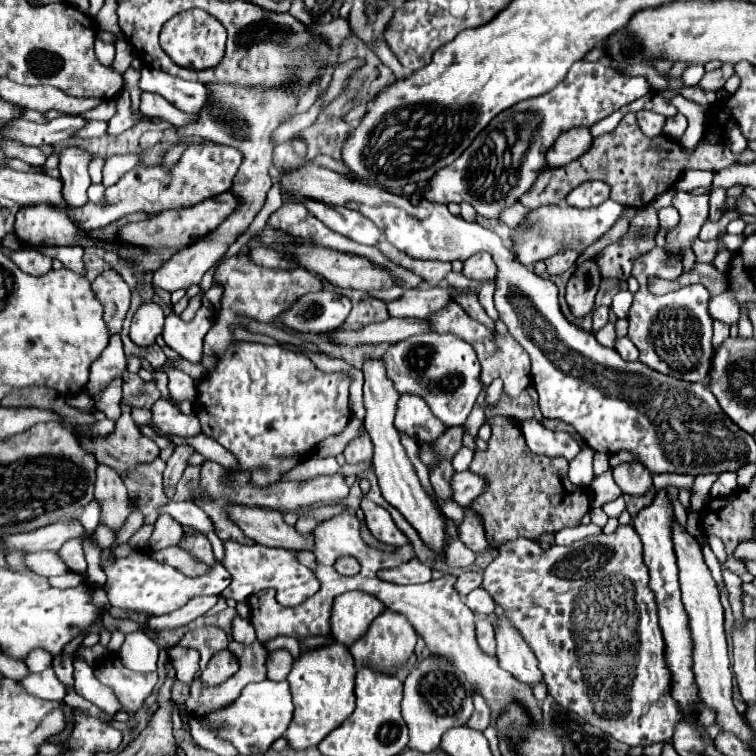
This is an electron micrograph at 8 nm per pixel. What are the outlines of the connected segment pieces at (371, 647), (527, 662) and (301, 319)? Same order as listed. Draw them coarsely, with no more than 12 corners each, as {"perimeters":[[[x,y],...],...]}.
{"perimeters":[[[385,610],[349,648],[357,668],[393,674],[417,634]],[[495,608],[499,666],[519,682],[543,680],[537,658]],[[321,290],[297,298],[277,322],[303,334],[337,330],[347,296]]]}

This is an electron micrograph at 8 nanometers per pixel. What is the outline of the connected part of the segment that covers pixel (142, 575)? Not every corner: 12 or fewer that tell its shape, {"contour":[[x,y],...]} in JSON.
{"contour":[[201,532],[177,546],[209,570],[187,576],[147,552],[101,568],[115,608],[161,616],[231,576]]}

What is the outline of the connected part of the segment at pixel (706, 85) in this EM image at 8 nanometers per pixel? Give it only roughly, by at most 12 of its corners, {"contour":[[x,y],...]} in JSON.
{"contour":[[731,64],[707,72],[699,82],[705,92],[721,90],[735,74]]}

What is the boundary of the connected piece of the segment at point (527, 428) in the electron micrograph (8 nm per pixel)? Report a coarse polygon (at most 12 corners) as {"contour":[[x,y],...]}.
{"contour":[[535,418],[521,422],[531,454],[563,456],[579,452],[569,432],[543,428]]}

